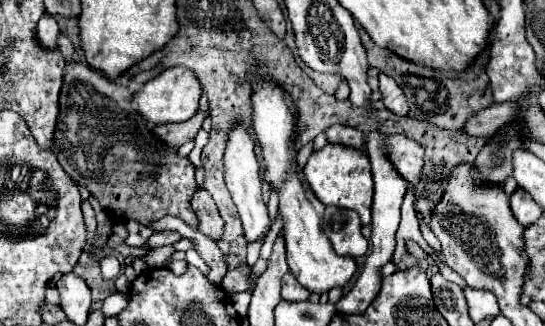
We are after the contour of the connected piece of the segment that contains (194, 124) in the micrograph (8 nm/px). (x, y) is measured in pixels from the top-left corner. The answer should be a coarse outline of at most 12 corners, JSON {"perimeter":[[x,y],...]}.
{"perimeter":[[205,112],[187,122],[155,126],[153,132],[169,150],[195,138]]}

